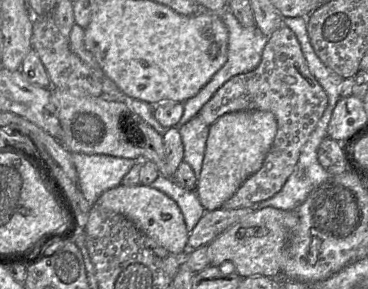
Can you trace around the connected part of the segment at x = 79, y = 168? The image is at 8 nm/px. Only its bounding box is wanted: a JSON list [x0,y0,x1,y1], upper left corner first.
[71,153,138,206]

